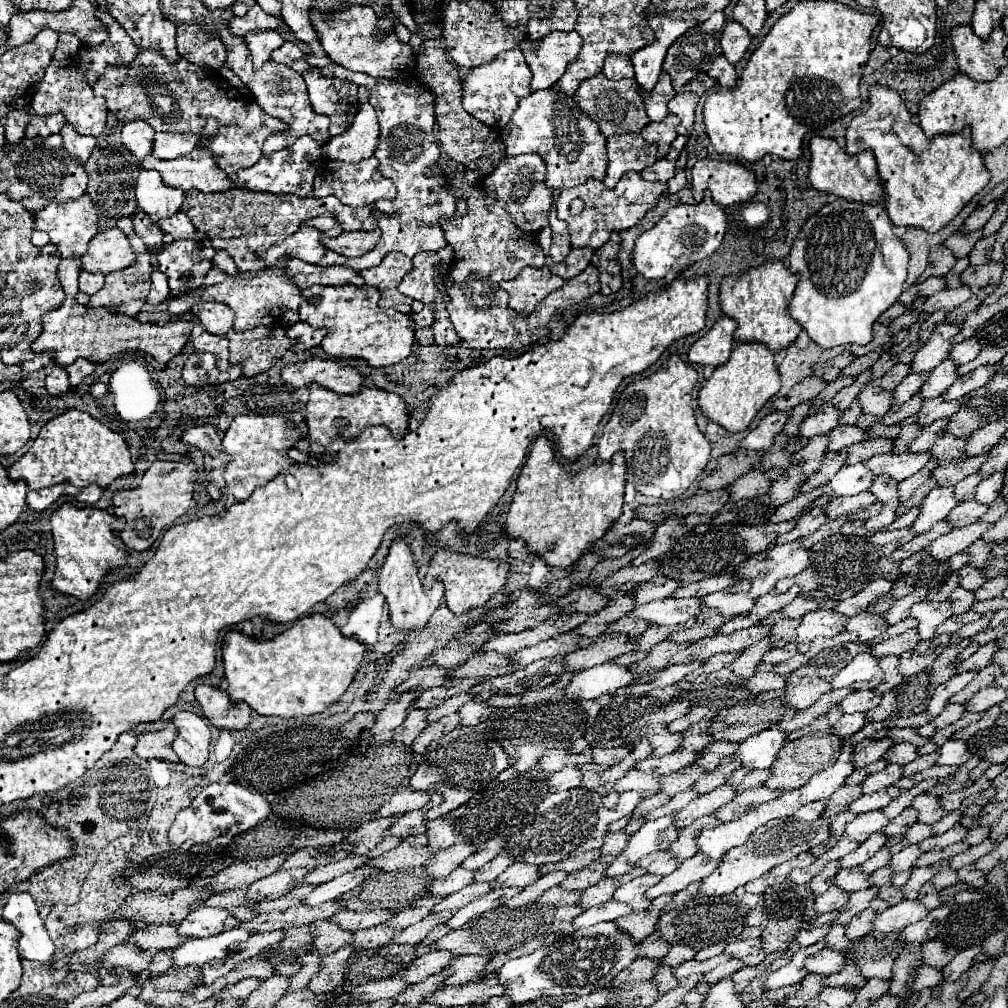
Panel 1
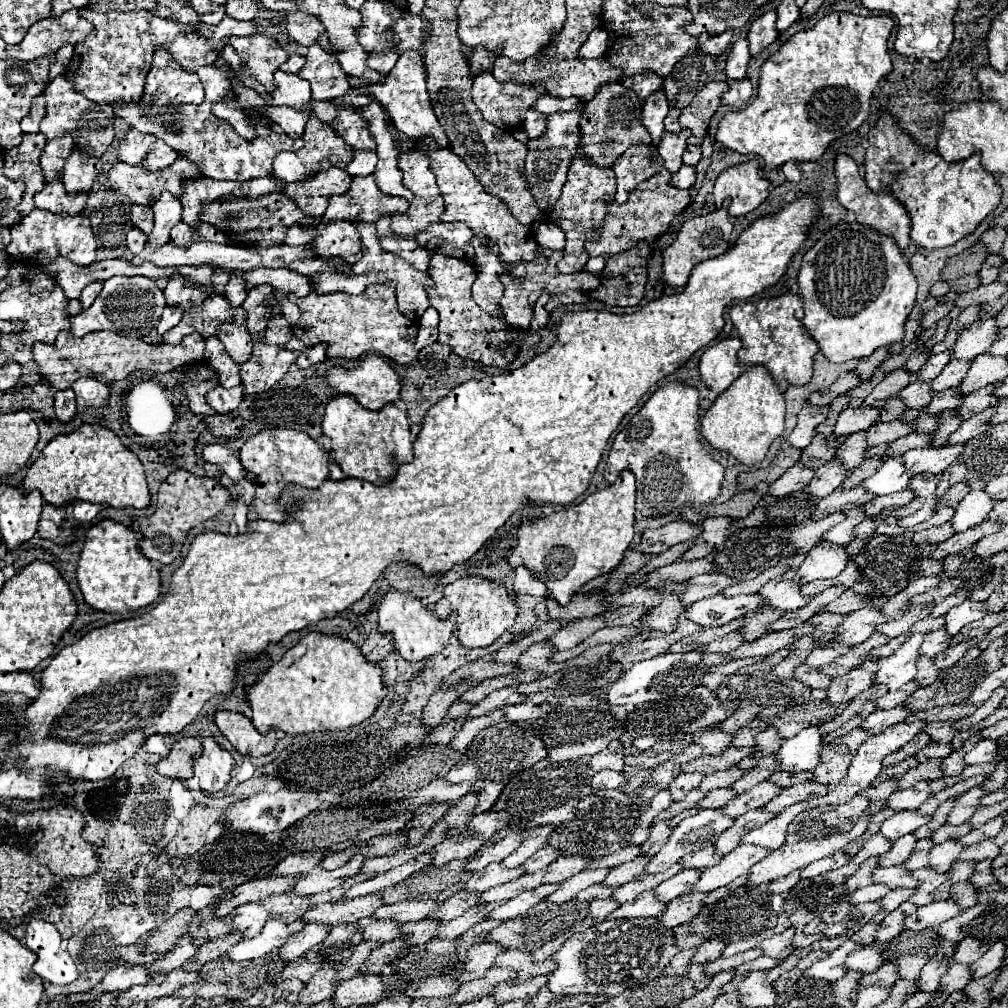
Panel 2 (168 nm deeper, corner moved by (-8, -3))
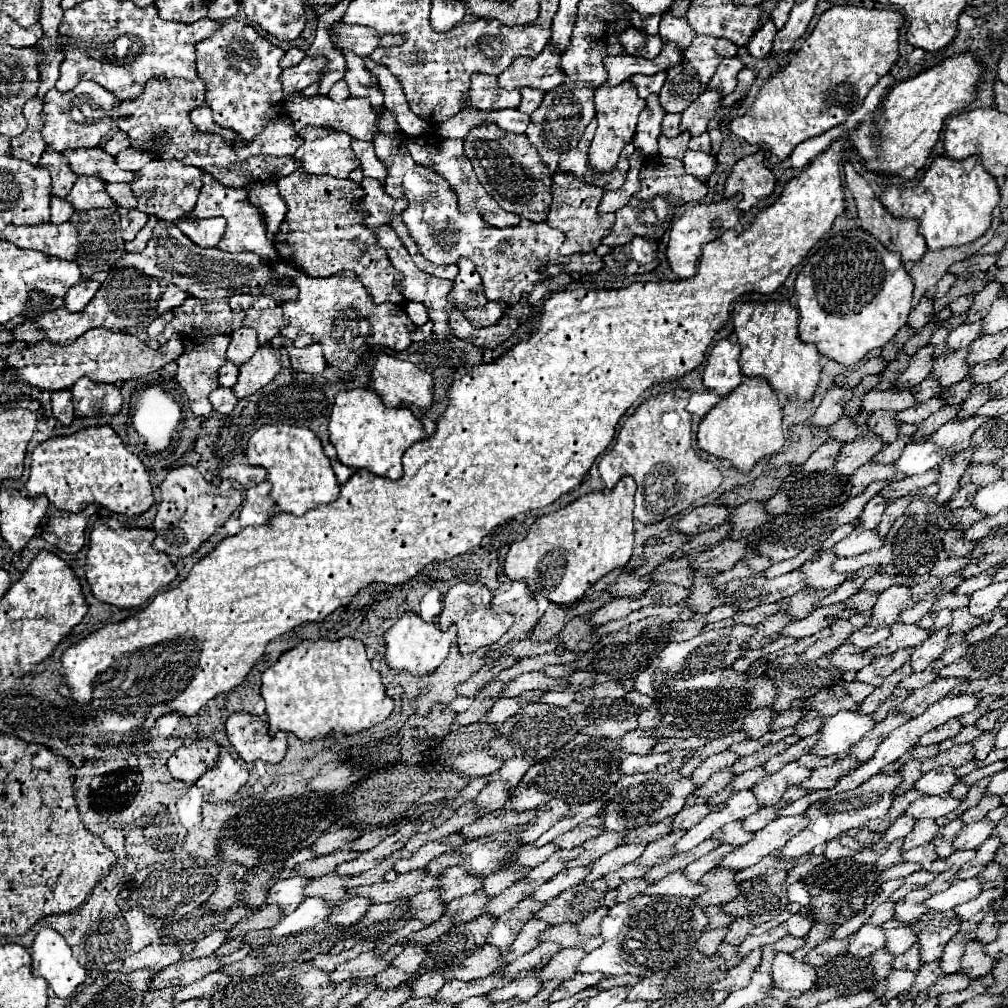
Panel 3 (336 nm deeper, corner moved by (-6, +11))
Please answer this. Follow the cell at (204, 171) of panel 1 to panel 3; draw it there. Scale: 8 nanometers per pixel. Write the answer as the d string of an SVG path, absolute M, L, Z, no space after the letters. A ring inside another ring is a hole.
M69 148L63 152L63 156L77 176L99 176L103 182L133 182L133 174L125 174L125 170L121 170L117 162L113 162L113 156L105 154L105 150L101 148Z

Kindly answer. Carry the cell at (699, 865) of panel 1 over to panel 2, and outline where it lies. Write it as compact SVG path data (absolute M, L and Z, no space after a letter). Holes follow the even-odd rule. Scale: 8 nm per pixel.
M737 846L733 852L721 858L719 864L709 866L701 872L701 878L691 886L691 892L711 892L715 888L731 884L737 876L749 872L753 864L757 864L763 856L767 856L767 848L763 846Z

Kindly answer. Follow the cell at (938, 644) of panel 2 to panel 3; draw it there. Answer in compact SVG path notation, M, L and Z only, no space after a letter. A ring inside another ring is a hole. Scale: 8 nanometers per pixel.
M961 608L961 610L955 610L953 612L953 622L949 624L951 628L951 634L957 634L957 632L967 632L979 624L983 624L983 618L981 616L973 616L967 608Z

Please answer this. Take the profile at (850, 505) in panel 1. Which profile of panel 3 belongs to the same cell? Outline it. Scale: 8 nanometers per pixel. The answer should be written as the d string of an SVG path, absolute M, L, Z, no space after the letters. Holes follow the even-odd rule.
M929 470L921 476L909 476L909 478L901 478L901 480L895 480L895 482L889 482L883 490L881 490L881 496L887 496L887 498L901 498L901 496L907 496L907 494L915 494L917 490L921 488L927 488L929 484L937 482L939 474L937 470Z

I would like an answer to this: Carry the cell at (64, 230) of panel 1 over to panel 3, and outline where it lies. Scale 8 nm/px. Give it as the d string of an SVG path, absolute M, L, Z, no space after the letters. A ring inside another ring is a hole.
M51 222L41 226L7 226L3 234L17 248L39 250L61 260L75 260L77 256L77 228L71 222L61 226Z

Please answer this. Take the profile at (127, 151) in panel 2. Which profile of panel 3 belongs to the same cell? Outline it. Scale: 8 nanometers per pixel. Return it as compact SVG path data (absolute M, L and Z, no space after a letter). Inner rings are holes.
M117 132L111 140L107 140L105 142L105 146L101 146L107 154L111 154L111 156L115 156L115 154L119 154L121 150L127 150L129 148L129 138L125 138L125 134L121 134L121 132Z

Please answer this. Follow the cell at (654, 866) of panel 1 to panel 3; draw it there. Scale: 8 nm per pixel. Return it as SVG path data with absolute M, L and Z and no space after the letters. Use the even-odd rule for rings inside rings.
M741 822L727 824L727 826L723 826L723 828L715 834L715 838L719 838L721 842L733 844L733 846L741 846L741 844L745 844L747 840L751 840L753 836L755 836L755 834L753 834L753 832L747 832Z

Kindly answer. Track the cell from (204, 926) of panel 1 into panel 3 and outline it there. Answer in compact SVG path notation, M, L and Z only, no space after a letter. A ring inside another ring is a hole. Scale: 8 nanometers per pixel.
M291 876L287 880L277 880L275 886L269 890L267 900L283 906L283 912L289 914L305 900L303 890L309 882L311 882L311 878L305 878L305 876Z

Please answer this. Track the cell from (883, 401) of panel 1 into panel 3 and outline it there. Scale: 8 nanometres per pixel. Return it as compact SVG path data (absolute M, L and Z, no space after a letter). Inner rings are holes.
M961 348L961 350L949 352L947 356L935 358L933 376L939 378L943 386L951 386L955 382L961 382L971 372L971 366L967 364L967 356L969 356L969 348Z

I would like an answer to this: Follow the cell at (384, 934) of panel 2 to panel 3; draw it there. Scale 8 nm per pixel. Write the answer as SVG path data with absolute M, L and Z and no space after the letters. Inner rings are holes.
M429 890L429 892L421 892L421 894L415 894L411 898L411 906L409 910L413 912L413 916L421 922L435 922L439 920L443 914L445 914L445 900L439 898L441 894L435 890Z

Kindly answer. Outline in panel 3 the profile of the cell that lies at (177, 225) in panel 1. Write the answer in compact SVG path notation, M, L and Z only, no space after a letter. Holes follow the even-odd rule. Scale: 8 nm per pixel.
M183 218L177 222L177 228L197 246L213 248L217 246L221 234L225 232L225 218L205 218L197 222L189 222Z

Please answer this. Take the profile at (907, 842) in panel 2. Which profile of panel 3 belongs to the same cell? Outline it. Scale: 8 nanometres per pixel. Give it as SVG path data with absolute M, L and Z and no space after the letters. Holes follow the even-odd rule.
M917 820L913 832L903 840L903 850L909 850L909 848L915 848L915 846L921 846L925 842L933 842L939 834L941 826L935 824L935 820Z

